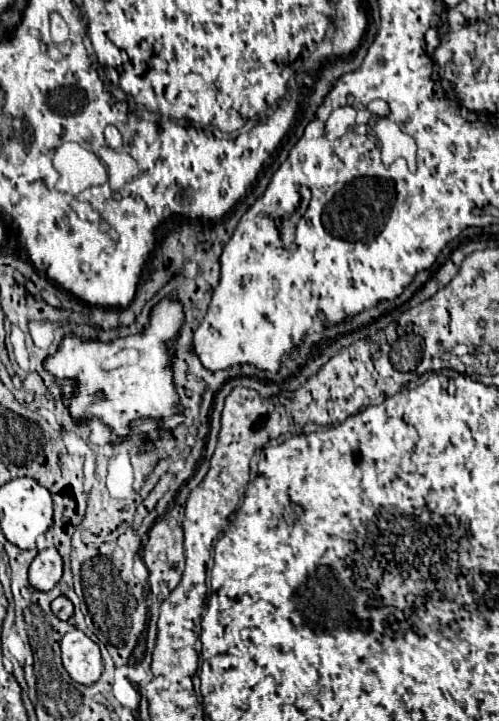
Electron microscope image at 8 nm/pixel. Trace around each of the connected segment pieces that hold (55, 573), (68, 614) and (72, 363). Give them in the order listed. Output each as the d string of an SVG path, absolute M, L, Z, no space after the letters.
M55 547L39 551L29 567L29 583L37 591L51 591L59 583L61 575L63 575L63 563Z
M57 597L53 603L51 603L51 609L53 613L61 619L61 621L69 621L73 617L73 603L67 599L67 597Z
M163 297L151 309L147 327L137 335L113 341L79 339L73 333L65 335L57 353L49 355L43 367L57 381L77 381L75 391L71 395L63 395L69 415L77 423L103 423L113 433L113 443L131 439L131 423L137 419L153 419L163 431L173 433L173 429L185 421L171 367L175 341L183 321L183 303L173 297Z

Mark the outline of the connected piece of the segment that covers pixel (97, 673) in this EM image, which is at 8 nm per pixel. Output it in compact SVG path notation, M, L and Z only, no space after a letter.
M79 629L69 631L61 639L63 667L69 677L81 685L93 685L103 673L103 659L99 647Z

